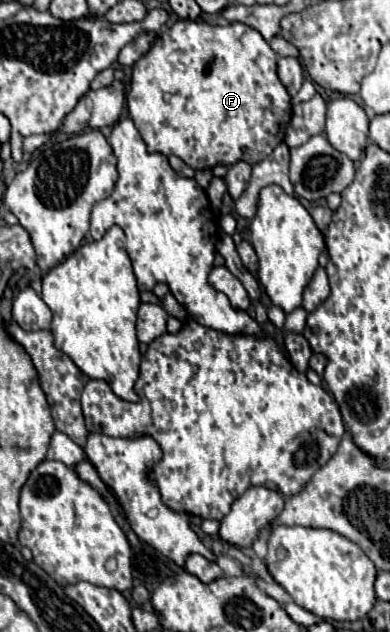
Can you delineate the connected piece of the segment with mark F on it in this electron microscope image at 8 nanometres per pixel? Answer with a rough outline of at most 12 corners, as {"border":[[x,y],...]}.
{"border":[[176,21],[132,67],[150,153],[254,165],[292,115],[244,23]]}

